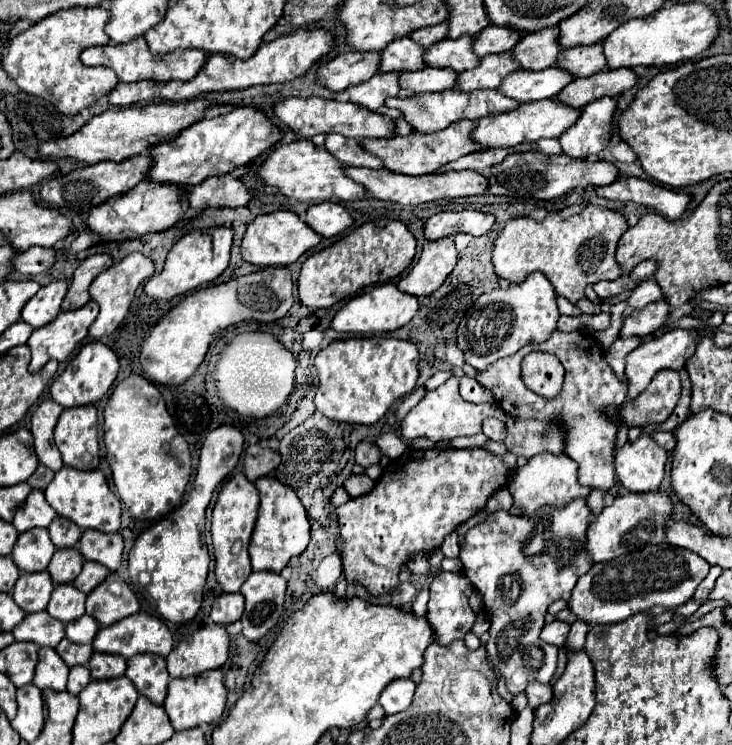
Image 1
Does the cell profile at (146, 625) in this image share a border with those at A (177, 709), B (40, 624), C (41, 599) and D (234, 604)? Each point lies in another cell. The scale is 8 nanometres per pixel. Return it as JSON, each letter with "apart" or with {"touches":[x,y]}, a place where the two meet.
{"A":"apart","B":"apart","C":"apart","D":"apart"}

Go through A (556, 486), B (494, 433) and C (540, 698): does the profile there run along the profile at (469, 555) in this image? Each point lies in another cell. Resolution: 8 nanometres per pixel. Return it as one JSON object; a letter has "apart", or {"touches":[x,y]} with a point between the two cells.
{"A":{"touches":[553,507]},"B":"apart","C":{"touches":[536,680]}}

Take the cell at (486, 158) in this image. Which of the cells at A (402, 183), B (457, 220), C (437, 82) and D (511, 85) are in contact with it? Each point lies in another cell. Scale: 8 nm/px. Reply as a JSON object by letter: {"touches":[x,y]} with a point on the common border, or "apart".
{"A":{"touches":[460,170]},"B":"apart","C":"apart","D":"apart"}

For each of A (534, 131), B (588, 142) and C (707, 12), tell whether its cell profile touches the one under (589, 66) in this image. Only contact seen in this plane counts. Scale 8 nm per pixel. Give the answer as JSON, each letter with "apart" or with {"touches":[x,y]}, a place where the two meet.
{"A":"apart","B":"apart","C":{"touches":[604,55]}}

